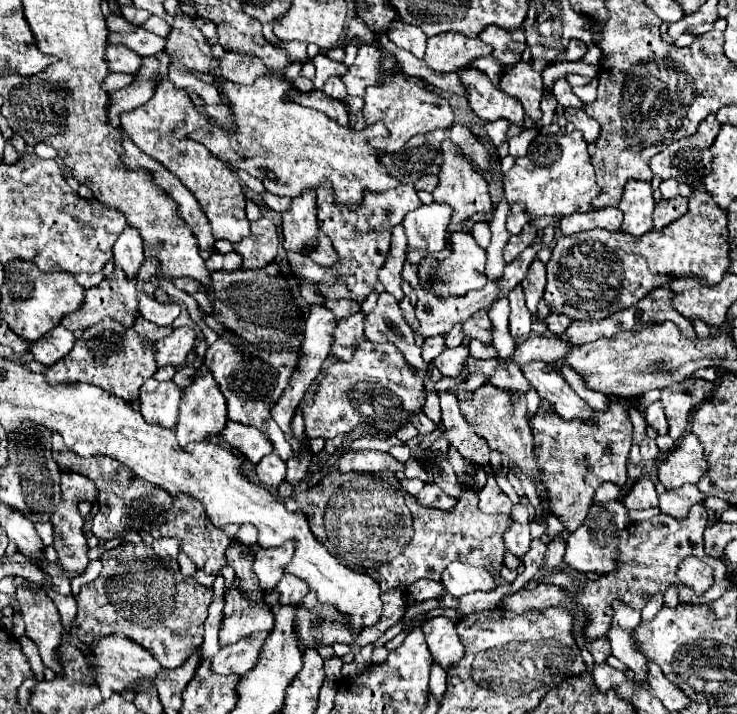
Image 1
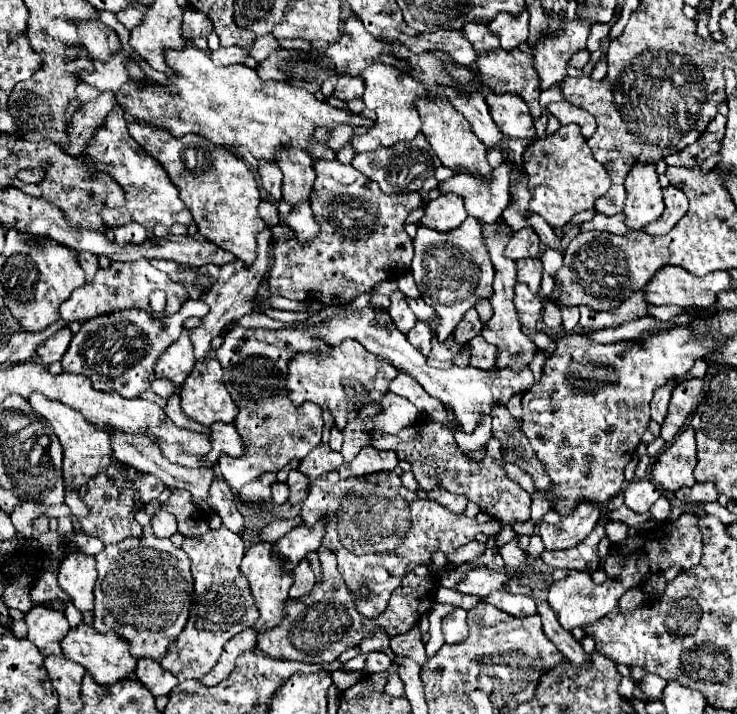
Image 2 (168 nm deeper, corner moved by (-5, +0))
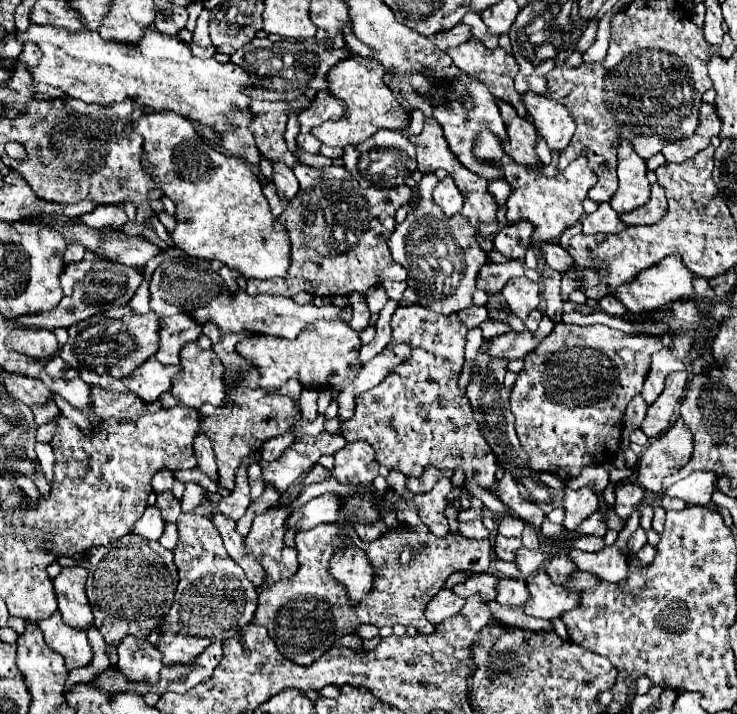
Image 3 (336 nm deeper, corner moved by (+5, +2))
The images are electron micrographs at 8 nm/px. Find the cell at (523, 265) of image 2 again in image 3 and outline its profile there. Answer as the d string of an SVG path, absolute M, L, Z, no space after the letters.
M510 259L506 263L492 263L492 265L484 265L484 269L480 269L480 289L482 291L502 291L502 287L508 283L508 279L512 277L522 277L524 275L524 267L522 261Z

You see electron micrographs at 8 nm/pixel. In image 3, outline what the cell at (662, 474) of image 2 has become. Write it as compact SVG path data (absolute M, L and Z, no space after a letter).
M676 419L672 423L672 427L658 439L654 439L640 455L640 463L638 463L638 483L650 491L650 493L660 493L662 491L662 481L664 477L680 471L688 459L692 455L692 433L686 427L686 423L682 419Z

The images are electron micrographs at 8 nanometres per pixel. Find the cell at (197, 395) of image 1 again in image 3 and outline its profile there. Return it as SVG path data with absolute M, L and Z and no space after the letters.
M196 343L184 345L184 349L180 351L180 365L182 365L182 371L172 379L170 391L182 405L188 405L194 409L200 409L204 403L210 403L214 407L228 405L228 397L226 397L224 381L222 381L224 365L212 351L202 351Z

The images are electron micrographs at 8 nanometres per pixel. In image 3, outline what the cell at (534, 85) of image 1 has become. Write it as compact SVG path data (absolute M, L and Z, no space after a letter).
M468 39L464 45L458 45L456 49L450 49L450 51L446 51L450 57L452 57L452 61L454 61L454 65L456 67L460 67L466 75L470 75L472 79L476 79L476 81L480 81L480 83L484 83L488 89L490 89L490 93L496 97L496 99L504 99L504 101L508 101L512 107L516 107L516 111L520 111L520 117L526 117L526 105L522 103L522 97L516 93L516 89L514 89L514 77L516 77L516 73L518 73L518 63L516 63L516 59L510 55L510 53L506 53L502 47L498 47L498 49L488 49L488 47L484 47L480 41L476 41L476 39Z

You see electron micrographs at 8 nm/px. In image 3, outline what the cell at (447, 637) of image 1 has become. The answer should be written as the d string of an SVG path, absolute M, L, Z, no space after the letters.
M442 589L436 597L432 597L432 601L428 603L426 609L426 619L432 625L440 625L442 621L446 621L448 617L460 613L460 609L464 607L464 599L458 597L454 591Z

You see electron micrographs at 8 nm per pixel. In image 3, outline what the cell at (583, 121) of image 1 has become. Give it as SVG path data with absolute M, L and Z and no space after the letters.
M524 93L522 99L528 115L534 119L534 125L546 139L548 147L554 151L564 149L576 131L576 119L566 105L538 93Z

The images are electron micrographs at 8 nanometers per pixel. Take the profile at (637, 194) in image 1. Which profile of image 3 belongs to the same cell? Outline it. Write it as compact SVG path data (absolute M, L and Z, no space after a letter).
M628 141L618 147L618 191L612 197L612 209L622 215L638 209L650 197L650 183L646 179L646 161L636 155Z

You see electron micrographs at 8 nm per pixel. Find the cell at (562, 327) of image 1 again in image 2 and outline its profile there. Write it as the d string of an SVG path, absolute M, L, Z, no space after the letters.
M548 301L548 303L546 303L542 321L544 321L544 325L546 325L546 329L548 329L548 331L556 331L556 329L560 329L560 325L562 325L562 317L560 317L558 307L556 307L552 301Z

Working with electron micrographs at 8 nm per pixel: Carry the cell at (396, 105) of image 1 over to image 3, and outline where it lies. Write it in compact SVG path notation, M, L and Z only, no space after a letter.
M348 57L346 61L340 61L334 65L328 73L330 79L330 93L334 97L342 99L348 105L348 111L338 119L338 121L328 121L320 127L316 127L312 133L328 147L348 147L348 145L358 145L372 137L380 129L390 129L390 131L406 131L408 127L408 113L404 107L398 103L394 93L382 83L384 71L380 69L380 63L376 59L364 59L364 57Z

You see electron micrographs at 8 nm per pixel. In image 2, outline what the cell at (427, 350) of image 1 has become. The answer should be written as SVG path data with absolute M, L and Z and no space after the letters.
M418 321L418 323L412 327L412 331L406 333L406 337L408 337L408 341L410 341L422 355L428 355L430 349L432 349L432 335L430 335L430 333L432 333L432 331L430 331L422 321Z

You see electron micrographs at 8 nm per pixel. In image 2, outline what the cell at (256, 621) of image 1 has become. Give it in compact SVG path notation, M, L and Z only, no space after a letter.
M258 541L254 543L252 547L248 547L244 559L242 559L242 573L248 577L250 581L250 589L252 589L252 595L256 599L256 605L260 609L260 619L256 621L254 629L256 631L264 631L264 629L272 629L276 627L280 621L282 621L282 615L284 615L284 603L286 603L286 597L288 597L288 589L292 585L292 579L294 579L294 573L292 571L284 571L280 567L280 555L274 555L274 543L268 543L268 541Z

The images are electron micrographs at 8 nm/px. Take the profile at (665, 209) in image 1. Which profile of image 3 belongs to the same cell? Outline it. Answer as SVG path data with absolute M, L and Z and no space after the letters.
M656 183L652 185L652 197L646 205L642 205L640 209L634 209L632 213L624 213L622 223L624 225L654 225L658 223L668 211L668 199L666 199L666 193L664 189Z

